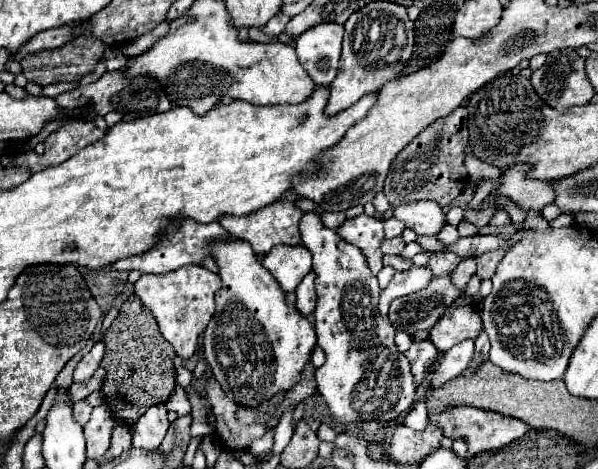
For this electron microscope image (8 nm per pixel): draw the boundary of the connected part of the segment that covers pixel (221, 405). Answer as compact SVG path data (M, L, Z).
M206 378L204 382L204 400L214 412L216 418L216 434L220 442L232 450L246 450L248 444L260 436L266 434L264 424L252 424L242 426L238 422L238 404L234 404L226 394L218 388L218 382L214 378Z

